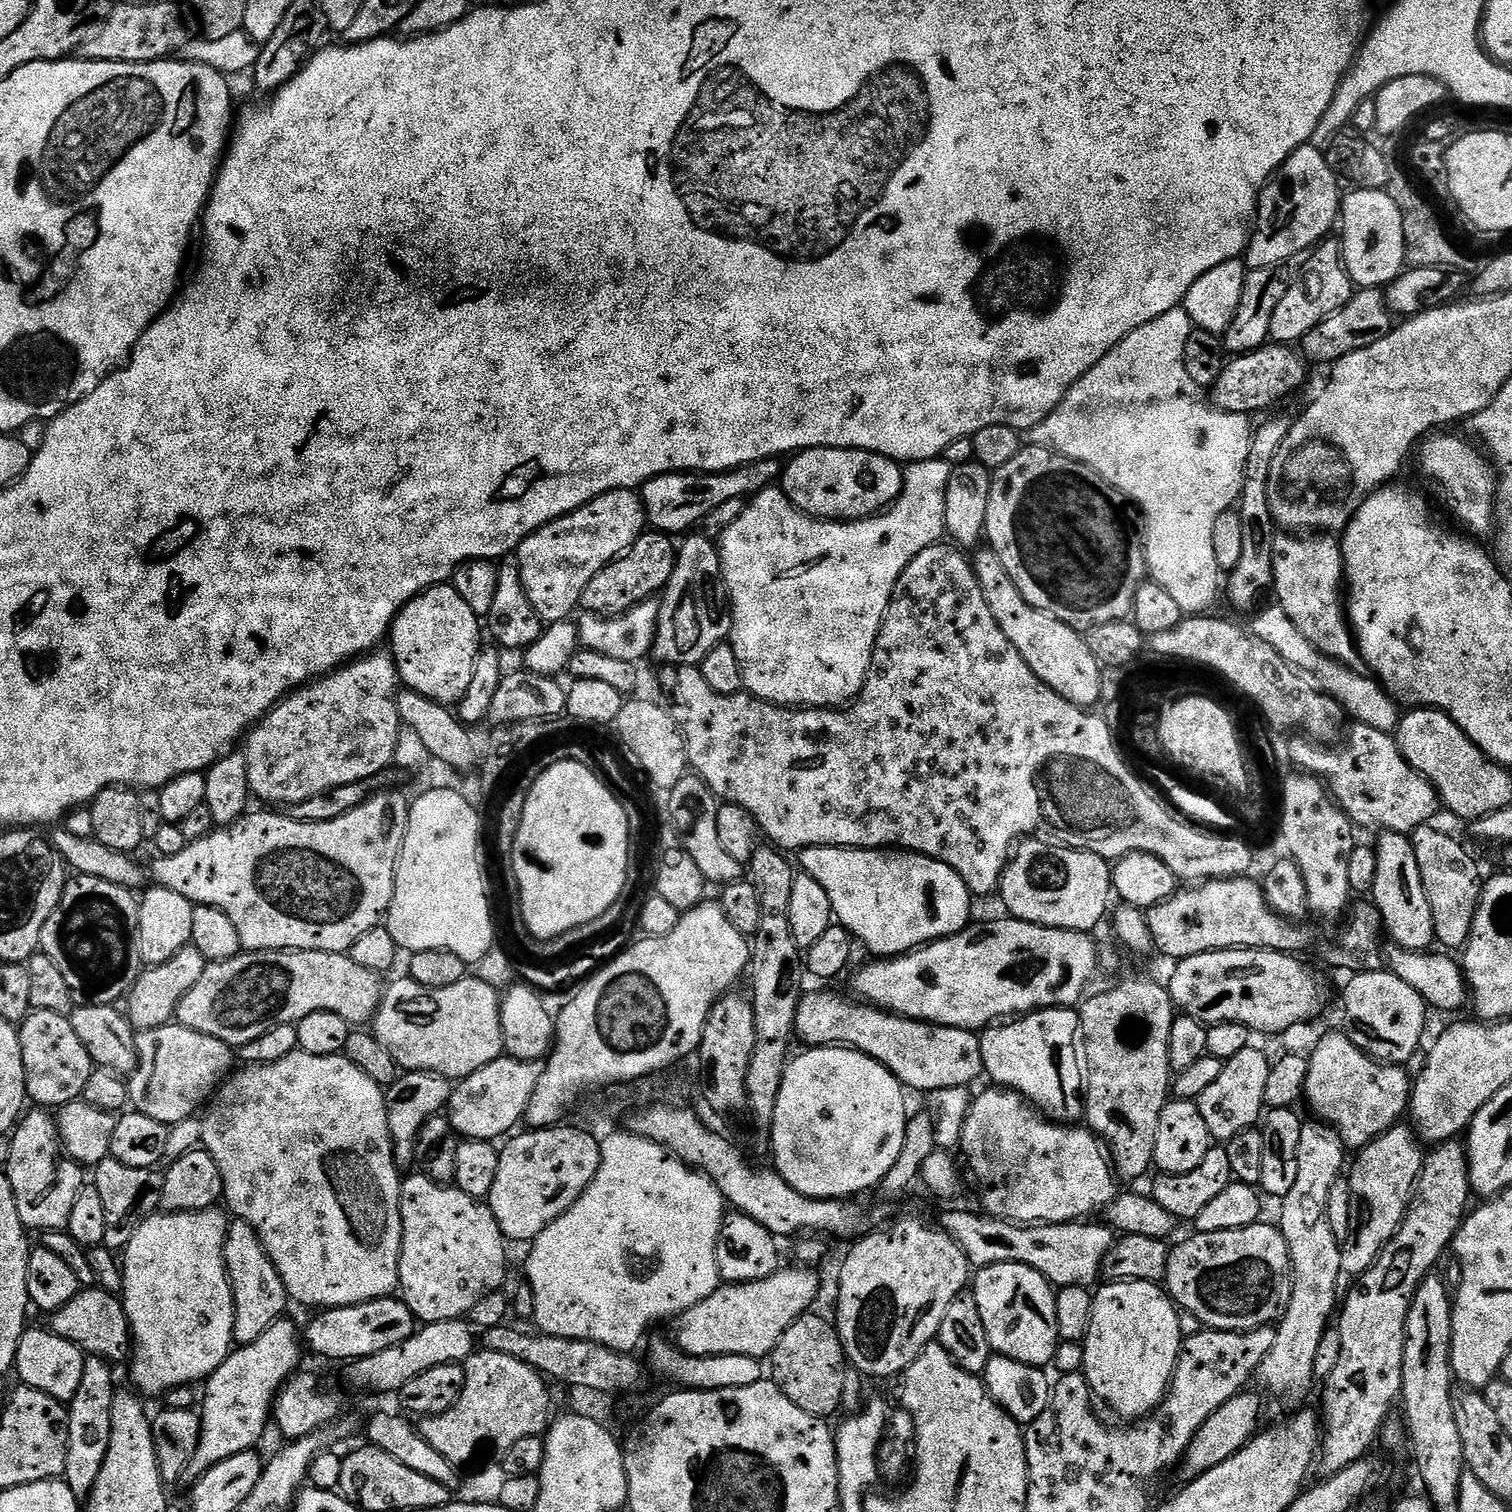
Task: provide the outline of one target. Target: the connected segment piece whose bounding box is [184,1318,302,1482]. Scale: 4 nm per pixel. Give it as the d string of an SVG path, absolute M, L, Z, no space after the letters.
M281 1318L255 1342L237 1347L224 1359L222 1366L208 1377L204 1388L204 1408L200 1413L200 1437L198 1450L190 1458L190 1466L184 1471L184 1480L195 1482L206 1470L218 1466L234 1454L251 1452L264 1436L264 1427L270 1424L274 1405L281 1388L297 1375L300 1364L302 1332L289 1318Z

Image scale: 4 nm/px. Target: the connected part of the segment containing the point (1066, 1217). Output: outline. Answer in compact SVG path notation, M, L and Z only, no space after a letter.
M992 1091L996 1092L984 1092L973 1099L959 1146L980 1191L979 1207L995 1220L1009 1220L1025 1226L1071 1224L1091 1217L1088 1216L1091 1212L1106 1209L1118 1195L1118 1180L1101 1141L1087 1127L1049 1120L1017 1092Z

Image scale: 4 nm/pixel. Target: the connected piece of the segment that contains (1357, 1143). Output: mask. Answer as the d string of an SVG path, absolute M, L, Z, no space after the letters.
M1337 1030L1324 1036L1316 1044L1316 1049L1308 1056L1308 1073L1304 1087L1304 1100L1312 1107L1317 1121L1328 1125L1340 1137L1345 1149L1359 1150L1378 1139L1386 1130L1401 1123L1400 1115L1407 1113L1412 1099L1413 1077L1408 1077L1407 1067L1398 1064L1381 1064L1373 1056L1367 1056L1343 1031Z

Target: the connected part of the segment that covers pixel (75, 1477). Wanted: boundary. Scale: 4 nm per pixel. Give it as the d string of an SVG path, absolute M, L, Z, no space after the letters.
M88 1356L82 1366L82 1383L78 1394L67 1405L68 1409L68 1449L66 1450L66 1470L62 1479L74 1490L76 1499L84 1502L98 1482L102 1462L106 1462L106 1450L110 1450L110 1414L118 1391L112 1377L113 1365L100 1356Z

